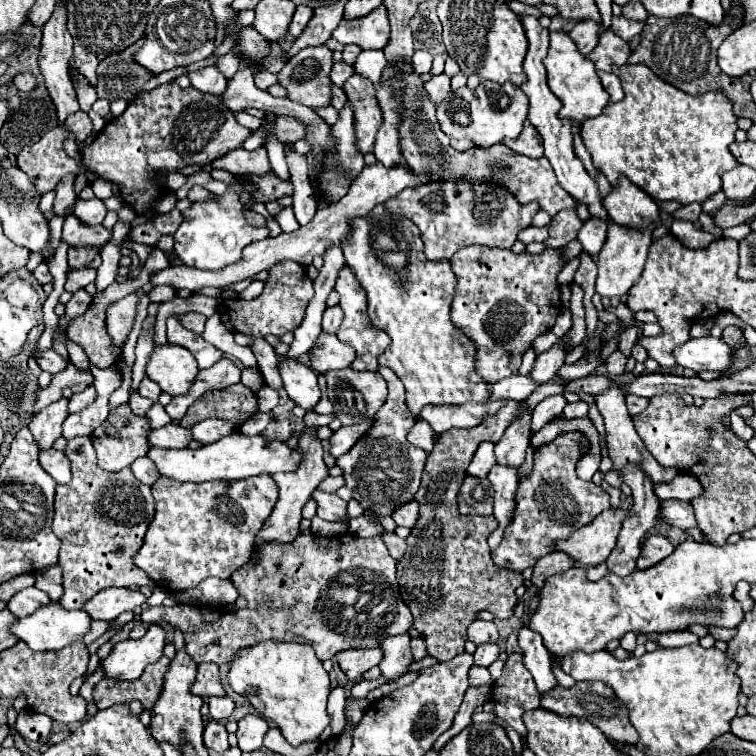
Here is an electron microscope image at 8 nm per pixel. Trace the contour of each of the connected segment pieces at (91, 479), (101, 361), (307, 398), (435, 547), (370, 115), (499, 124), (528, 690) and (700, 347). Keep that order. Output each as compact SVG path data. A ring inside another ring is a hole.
M81 436L81 438L69 440L65 446L65 454L71 460L71 476L73 478L65 486L57 484L53 532L57 534L57 538L61 538L59 566L63 568L63 588L65 588L65 594L61 598L61 606L67 610L73 610L73 608L81 608L89 598L93 598L103 588L151 584L151 578L133 564L133 556L141 548L143 536L149 528L149 522L153 520L155 498L153 498L149 486L145 486L143 482L137 482L137 478L133 478L133 472L129 466L125 470L119 470L113 474L101 470L97 466L91 436Z
M145 262L143 270L141 270L141 274L139 274L137 278L127 278L127 280L123 280L123 282L121 282L121 278L119 278L117 282L113 282L111 286L107 286L107 290L99 292L99 294L95 296L95 302L89 306L89 310L87 310L83 316L75 318L75 320L69 324L69 328L67 328L67 338L73 340L73 342L77 342L77 344L85 350L85 354L87 354L87 358L89 358L89 362L91 362L93 366L97 366L97 368L109 368L109 366L113 364L113 360L115 360L115 354L117 354L117 350L113 348L113 342L111 342L111 338L109 338L109 334L107 334L107 330L105 330L105 308L107 308L111 302L123 298L125 294L135 292L135 290L139 288L139 278L143 278L143 276L147 276L147 262Z
M281 358L279 372L283 378L283 388L287 390L289 398L303 410L313 410L321 400L317 374L309 366L289 358Z
M507 402L501 406L501 410L489 418L485 418L483 426L477 426L473 430L447 430L437 440L435 448L431 450L421 486L415 494L415 500L419 502L419 520L411 528L411 534L407 536L407 550L397 562L397 582L401 586L401 598L405 598L405 604L409 606L413 614L413 626L425 634L427 652L437 660L451 660L453 656L465 652L465 640L467 640L467 626L475 620L475 616L481 610L489 610L497 618L509 618L513 616L513 608L517 602L515 588L523 584L521 572L501 568L491 560L491 550L487 546L489 534L497 528L495 516L461 516L457 512L457 490L461 488L461 482L465 478L465 470L483 440L499 440L509 422L519 418L519 410L523 408L523 402Z
M353 74L343 86L349 102L353 104L355 112L355 134L357 134L357 148L367 154L373 150L375 134L383 122L381 108L377 104L375 86L369 78L361 74Z
M481 82L475 90L469 90L467 86L463 86L457 92L451 92L449 98L445 102L441 102L441 106L437 106L437 122L439 122L441 130L449 138L467 138L481 148L489 148L497 142L503 142L503 138L517 138L521 134L523 122L527 118L527 108L529 108L529 98L525 96L525 92L521 88L517 88L513 84L505 86L505 84L497 84L497 82ZM449 98L457 98L457 100L453 104L449 104ZM459 108L467 108L467 112L469 112L467 126L453 122L453 114Z
M521 652L509 654L505 660L501 678L493 682L493 704L495 704L495 714L513 726L521 736L527 734L525 724L521 716L527 710L537 710L541 708L541 692L535 688L535 682L523 666Z
M691 338L679 346L673 354L683 368L711 370L711 372L729 372L733 366L731 348L721 338Z

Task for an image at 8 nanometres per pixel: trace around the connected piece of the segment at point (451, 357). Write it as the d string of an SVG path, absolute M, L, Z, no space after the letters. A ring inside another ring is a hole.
M377 204L367 216L355 218L349 222L351 234L343 240L343 252L347 266L355 272L361 286L367 292L369 300L369 318L373 326L387 332L391 344L379 356L379 366L391 368L399 380L405 384L407 392L407 408L413 416L421 412L427 404L463 404L463 402L487 402L489 400L489 384L475 374L475 352L473 342L461 334L451 322L451 300L455 294L457 278L445 262L431 262L423 254L423 242L419 238L419 230L407 218L397 218L397 214L389 214L385 204Z

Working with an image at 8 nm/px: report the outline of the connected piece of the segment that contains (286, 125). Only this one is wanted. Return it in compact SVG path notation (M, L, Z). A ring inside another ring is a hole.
M277 116L273 124L265 120L265 128L267 134L273 130L281 142L297 142L307 136L307 126L297 118L289 118L289 116Z

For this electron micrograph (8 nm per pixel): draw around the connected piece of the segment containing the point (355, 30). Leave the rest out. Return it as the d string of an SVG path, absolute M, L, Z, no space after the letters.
M385 6L369 16L341 20L333 38L341 44L357 44L361 50L383 50L389 42L389 20Z

